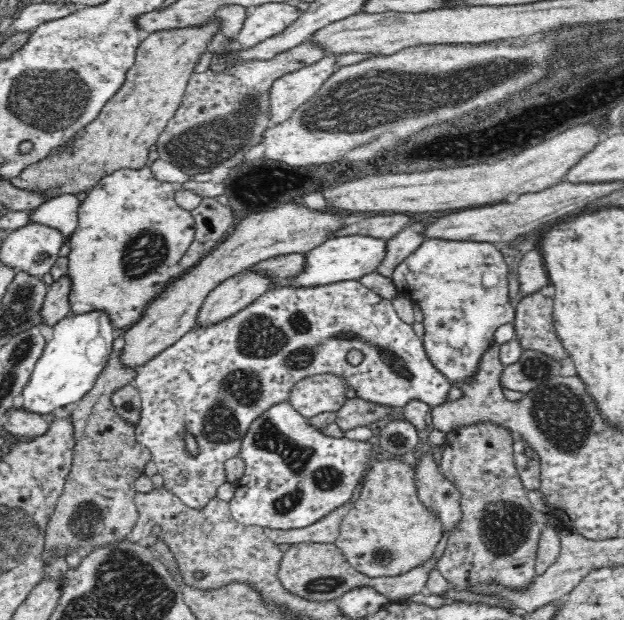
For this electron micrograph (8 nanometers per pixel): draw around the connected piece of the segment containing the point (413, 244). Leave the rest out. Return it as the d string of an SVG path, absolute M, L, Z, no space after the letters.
M411 223L407 225L405 231L396 233L391 239L387 240L387 253L381 265L376 269L381 275L391 278L393 269L403 263L408 255L411 255L425 240L425 229L431 223Z

